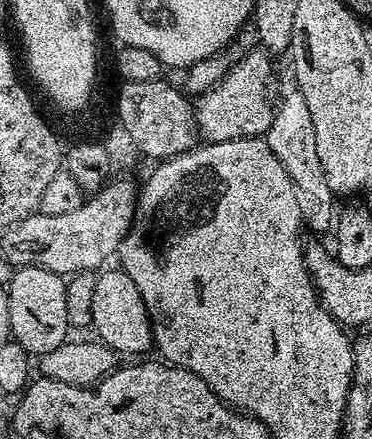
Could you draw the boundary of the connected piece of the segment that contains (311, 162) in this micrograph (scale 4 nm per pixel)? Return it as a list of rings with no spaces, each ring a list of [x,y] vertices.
[[[297,89],[290,90],[276,100],[273,121],[267,130],[265,142],[294,183],[306,228],[310,232],[328,234],[334,226],[335,196],[329,189],[320,158],[317,157],[317,137],[314,136],[313,117],[310,116],[305,97]]]

